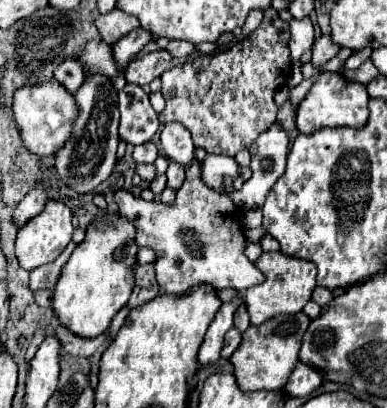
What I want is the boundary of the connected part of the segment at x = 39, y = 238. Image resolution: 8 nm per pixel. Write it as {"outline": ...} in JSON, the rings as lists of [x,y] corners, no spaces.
{"outline":[[[48,199],[42,215],[36,215],[34,219],[30,219],[30,223],[26,223],[26,227],[18,229],[16,257],[18,257],[20,265],[26,271],[32,271],[40,265],[46,265],[46,263],[54,261],[64,251],[64,247],[70,243],[72,231],[74,231],[74,227],[72,227],[72,209],[64,201]]]}

